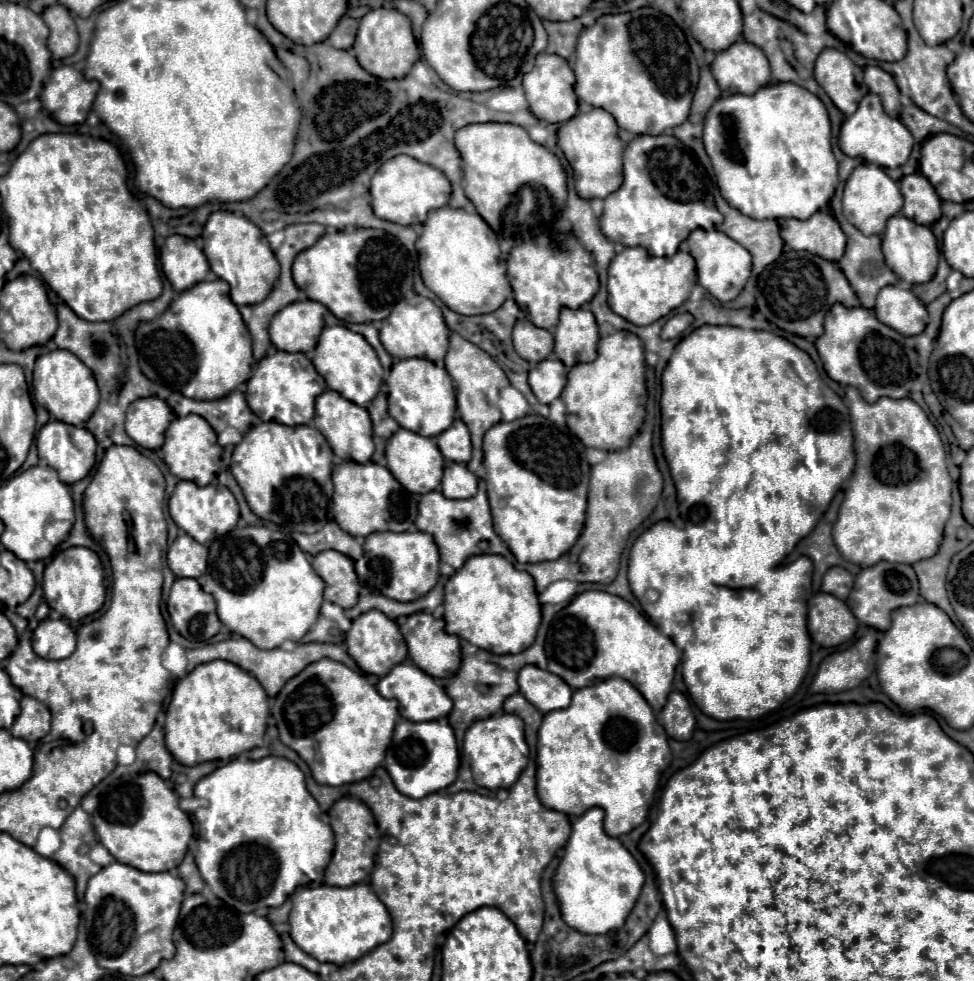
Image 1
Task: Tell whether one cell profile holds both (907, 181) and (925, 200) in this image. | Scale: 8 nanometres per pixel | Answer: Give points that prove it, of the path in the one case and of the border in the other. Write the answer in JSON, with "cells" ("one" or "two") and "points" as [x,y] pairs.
{"cells":"one","points":[[918,184]]}

